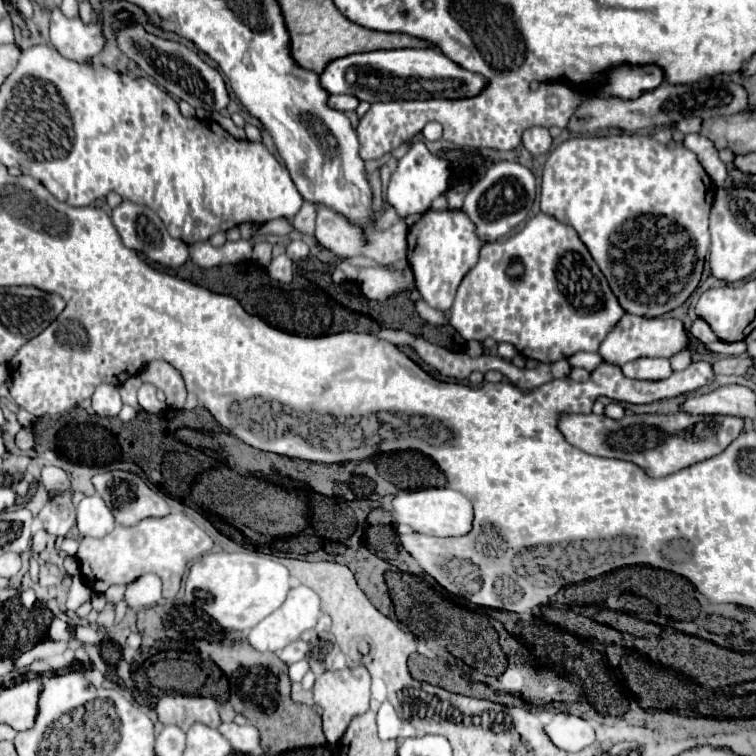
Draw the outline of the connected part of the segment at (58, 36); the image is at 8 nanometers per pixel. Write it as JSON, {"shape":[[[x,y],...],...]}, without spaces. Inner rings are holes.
{"shape":[[[55,8],[51,12],[51,42],[61,56],[75,62],[87,62],[103,50],[105,36],[101,24],[83,24],[81,18],[67,18]]]}

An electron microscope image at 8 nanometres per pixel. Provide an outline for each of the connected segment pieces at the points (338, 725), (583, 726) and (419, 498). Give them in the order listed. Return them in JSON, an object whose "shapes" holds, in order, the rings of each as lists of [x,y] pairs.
{"shapes":[[[[365,668],[325,672],[323,676],[317,678],[313,686],[313,696],[315,696],[317,712],[323,718],[323,732],[329,744],[337,744],[339,738],[345,734],[347,726],[351,724],[351,720],[369,710],[369,686],[371,686],[371,678]]],[[[557,714],[547,726],[545,734],[551,738],[551,742],[565,750],[565,752],[579,752],[587,748],[595,740],[595,732],[591,724],[583,718],[571,716],[571,714]]],[[[425,488],[413,492],[397,492],[393,496],[393,516],[397,524],[407,524],[415,532],[429,536],[463,536],[471,530],[473,506],[469,498],[451,488]]]]}

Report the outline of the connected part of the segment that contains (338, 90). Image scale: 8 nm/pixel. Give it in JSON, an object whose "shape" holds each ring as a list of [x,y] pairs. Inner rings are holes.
{"shape":[[[401,48],[401,50],[377,50],[365,54],[351,54],[333,60],[319,76],[321,86],[329,94],[353,94],[369,104],[391,100],[429,100],[429,98],[473,98],[483,92],[487,78],[471,74],[461,66],[455,66],[443,52],[431,48]]]}

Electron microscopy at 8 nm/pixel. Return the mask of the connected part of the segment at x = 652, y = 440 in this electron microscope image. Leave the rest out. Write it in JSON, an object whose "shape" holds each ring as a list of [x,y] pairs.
{"shape":[[[685,412],[677,414],[633,414],[621,420],[595,414],[559,414],[559,432],[575,448],[605,458],[619,458],[639,464],[649,476],[669,476],[697,464],[701,460],[721,454],[743,430],[743,418],[737,416],[693,416]]]}

